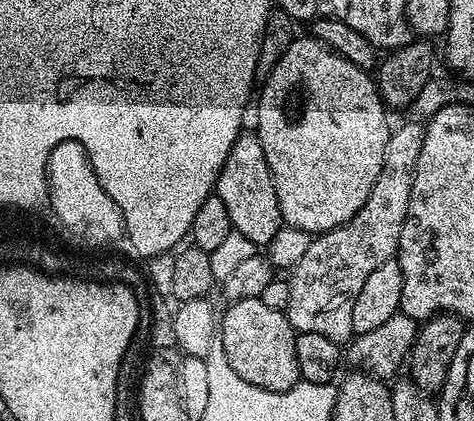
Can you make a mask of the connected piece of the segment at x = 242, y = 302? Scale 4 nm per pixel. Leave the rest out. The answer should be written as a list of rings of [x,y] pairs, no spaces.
[[[238,298],[231,304],[219,319],[219,338],[223,345],[223,353],[227,353],[227,362],[231,369],[243,377],[243,381],[251,381],[251,385],[259,385],[259,389],[268,391],[286,391],[295,384],[302,382],[299,373],[299,361],[295,355],[295,341],[297,335],[289,323],[289,316],[284,311],[276,311],[263,305],[260,298]]]

